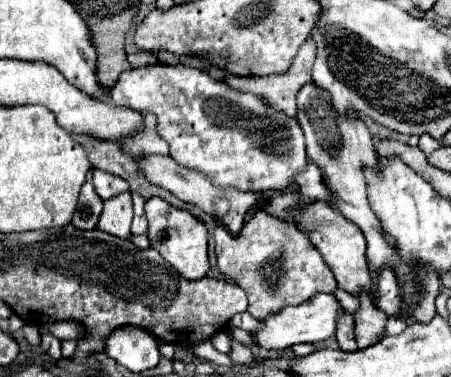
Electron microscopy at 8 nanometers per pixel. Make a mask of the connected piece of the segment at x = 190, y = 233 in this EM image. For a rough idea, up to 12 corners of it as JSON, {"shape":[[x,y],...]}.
{"shape":[[159,197],[149,240],[183,278],[209,270],[207,228]]}

